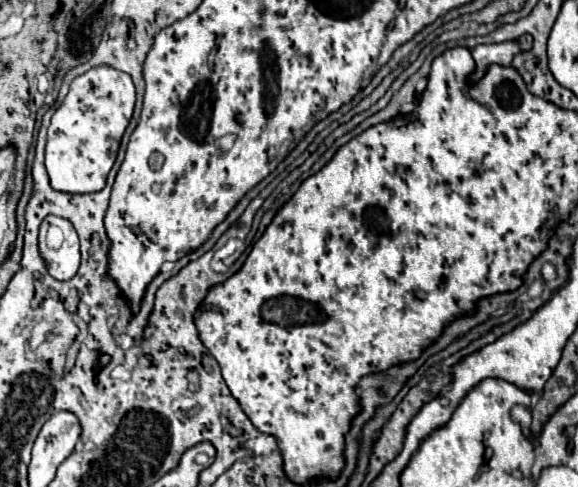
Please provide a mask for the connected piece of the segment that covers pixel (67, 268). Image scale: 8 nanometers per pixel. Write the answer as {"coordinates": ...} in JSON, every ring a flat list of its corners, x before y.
{"coordinates":[[46,216,40,224,40,256,56,280,70,280,80,266,80,244,74,226,58,216]]}

